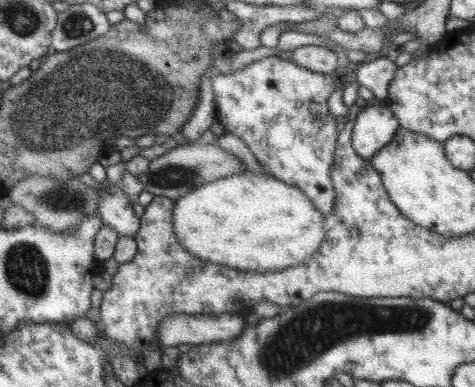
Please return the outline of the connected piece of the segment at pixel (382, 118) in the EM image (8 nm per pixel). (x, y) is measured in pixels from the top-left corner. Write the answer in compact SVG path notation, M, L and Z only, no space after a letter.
M370 102L358 113L354 122L354 150L365 159L371 159L394 138L399 128L399 120L387 103Z

